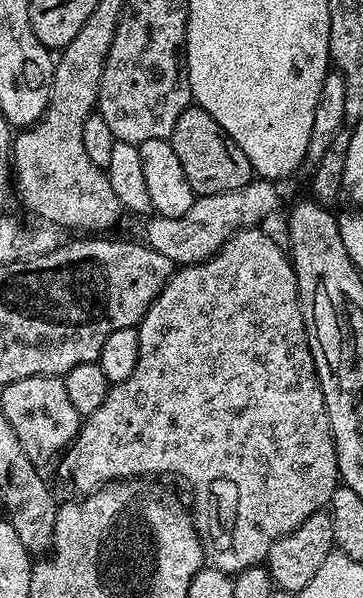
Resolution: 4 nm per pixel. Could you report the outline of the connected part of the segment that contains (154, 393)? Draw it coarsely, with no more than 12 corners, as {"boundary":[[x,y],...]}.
{"boundary":[[289,252],[173,270],[72,483],[177,475],[233,577],[341,482]]}

